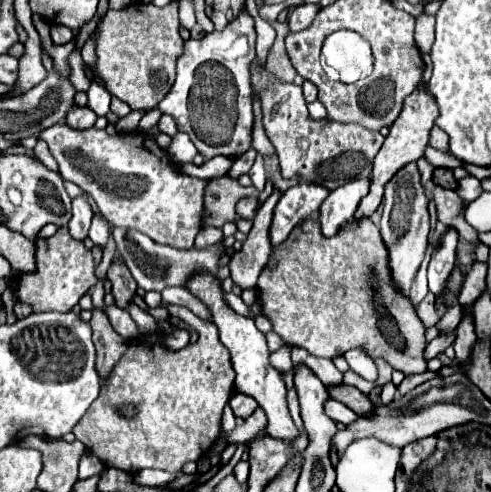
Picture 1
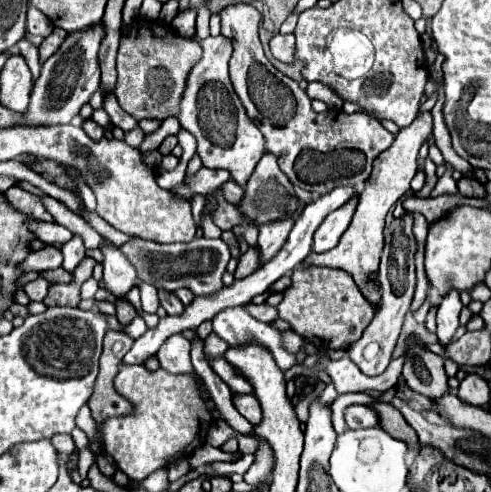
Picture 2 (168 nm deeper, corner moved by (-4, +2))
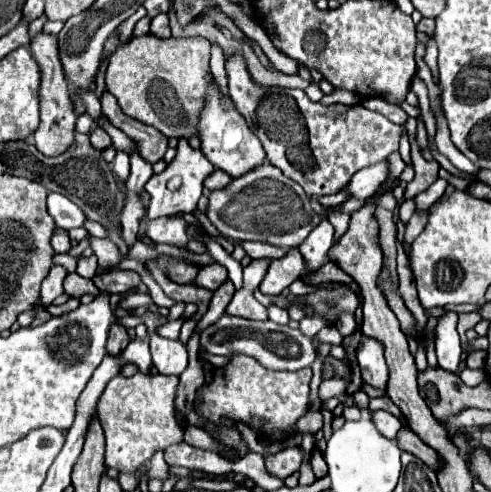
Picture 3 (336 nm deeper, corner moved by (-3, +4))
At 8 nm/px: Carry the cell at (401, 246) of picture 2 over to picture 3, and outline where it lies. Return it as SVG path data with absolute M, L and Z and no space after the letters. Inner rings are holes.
M364 338L358 352L358 366L362 370L362 380L376 388L386 388L388 366L384 362L384 346L376 338Z

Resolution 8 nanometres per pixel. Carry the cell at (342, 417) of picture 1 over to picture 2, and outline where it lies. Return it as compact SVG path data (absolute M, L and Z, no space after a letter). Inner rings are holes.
M373 404L349 406L345 410L345 422L349 428L371 428L371 426L379 426L379 414Z

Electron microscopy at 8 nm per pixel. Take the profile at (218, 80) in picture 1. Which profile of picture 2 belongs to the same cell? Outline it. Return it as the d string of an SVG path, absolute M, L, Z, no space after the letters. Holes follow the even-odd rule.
M209 36L201 40L201 48L203 56L191 70L181 100L179 122L197 138L197 154L205 168L223 168L231 172L233 180L249 180L259 158L265 154L265 140L253 120L245 116L245 108L229 82L229 56L233 54L233 46L225 36Z

